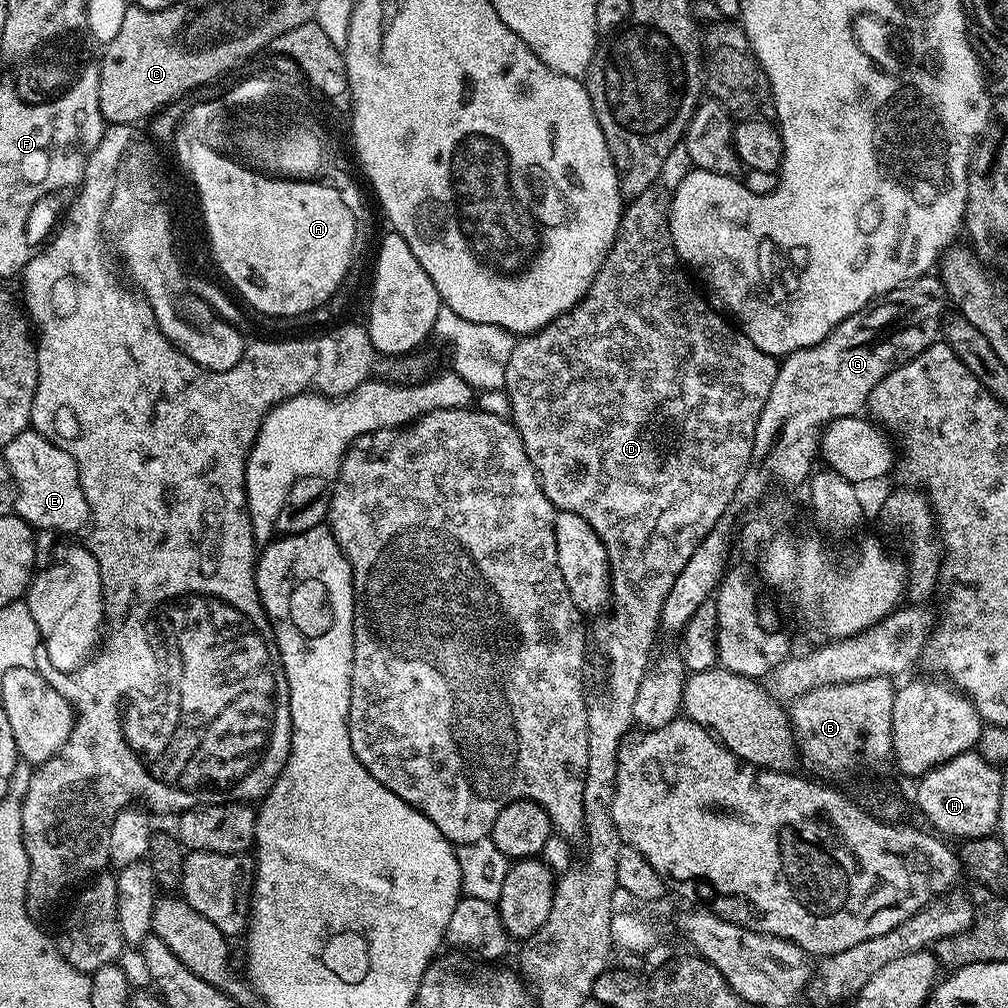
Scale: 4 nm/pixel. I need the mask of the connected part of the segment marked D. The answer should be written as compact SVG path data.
M660 182L651 184L649 188L642 190L642 194L627 201L624 214L620 217L616 241L612 243L612 249L608 251L608 257L602 262L588 293L570 311L564 312L557 320L550 321L545 328L521 335L517 339L510 354L510 362L506 362L503 386L503 391L508 392L508 404L512 407L510 419L522 438L522 446L538 474L546 498L550 498L556 509L578 514L580 518L590 522L608 555L612 598L606 614L597 619L601 620L597 622L596 629L591 629L590 636L595 647L597 644L608 659L608 694L596 696L600 701L600 708L596 708L596 724L604 728L604 724L612 720L612 724L616 724L616 728L612 728L616 736L621 736L620 724L624 724L624 700L632 696L632 688L638 688L653 659L652 646L656 642L656 632L661 631L663 603L670 594L670 586L674 586L674 578L682 574L682 566L690 562L690 554L698 550L706 534L710 534L710 530L714 530L714 526L729 511L728 507L733 507L744 471L752 462L754 430L758 426L762 406L766 406L766 398L770 398L770 389L774 387L778 367L777 357L758 350L758 346L754 346L754 342L750 342L750 338L746 338L744 331L727 315L721 314L703 295L700 297L696 293L697 285L681 264L680 255L674 250L674 242L670 238L668 207L672 204L672 194L662 185Z

